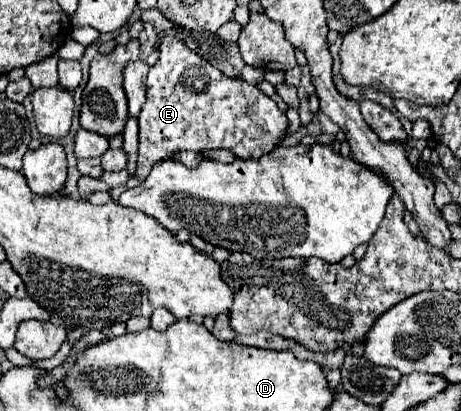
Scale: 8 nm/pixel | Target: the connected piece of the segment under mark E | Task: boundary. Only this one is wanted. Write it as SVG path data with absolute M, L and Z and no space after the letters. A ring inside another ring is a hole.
M162 37L160 59L150 67L146 87L148 99L138 117L138 181L148 177L152 165L178 151L228 149L240 159L258 159L270 153L288 129L286 115L268 95L242 79L226 77L176 37Z

